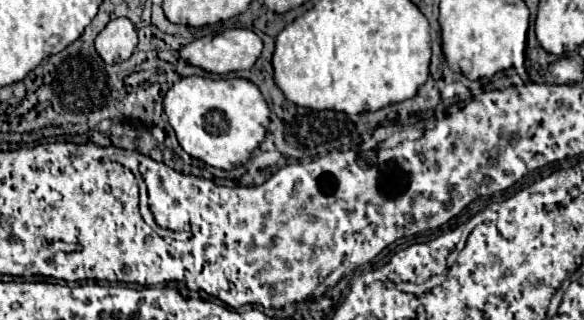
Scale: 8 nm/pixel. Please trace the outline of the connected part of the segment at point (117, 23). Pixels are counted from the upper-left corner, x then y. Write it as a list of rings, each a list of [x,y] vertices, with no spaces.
[[[125,17],[109,21],[95,39],[95,51],[107,65],[127,61],[135,51],[135,47],[137,47],[137,29]]]

